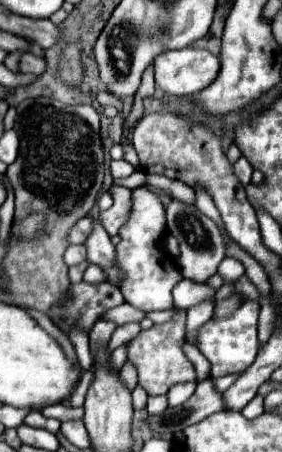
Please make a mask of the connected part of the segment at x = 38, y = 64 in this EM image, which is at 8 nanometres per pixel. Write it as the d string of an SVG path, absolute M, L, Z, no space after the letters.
M24 53L18 61L18 71L20 73L36 73L36 75L42 75L46 69L46 61L32 55L32 53Z

